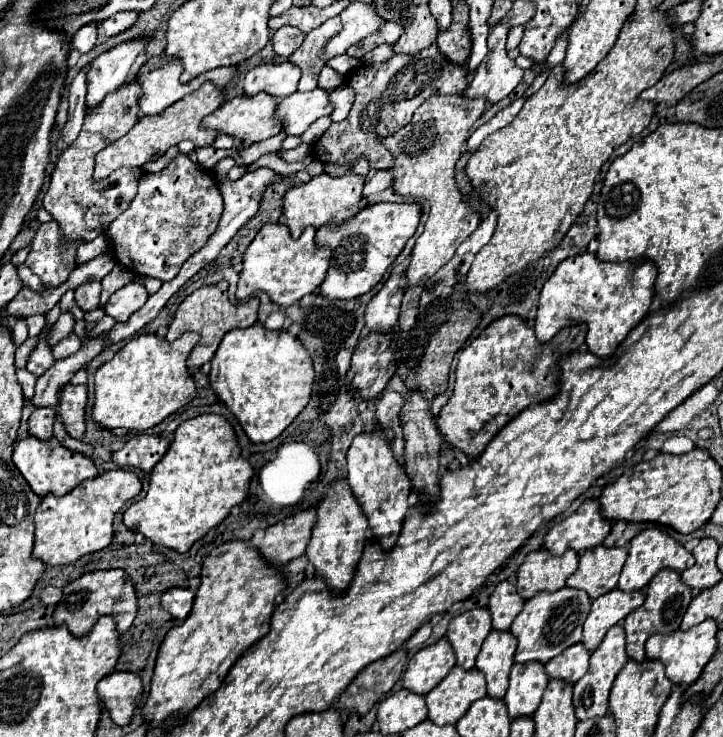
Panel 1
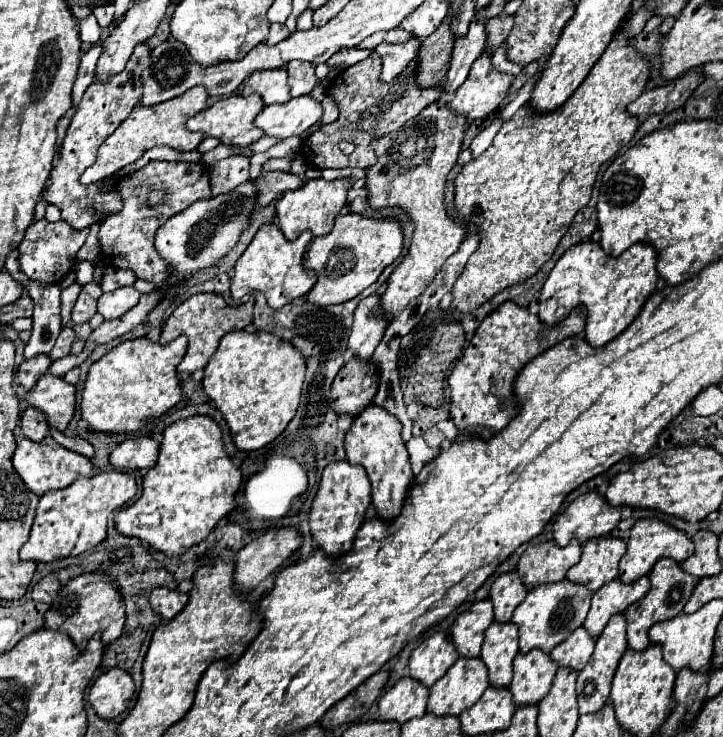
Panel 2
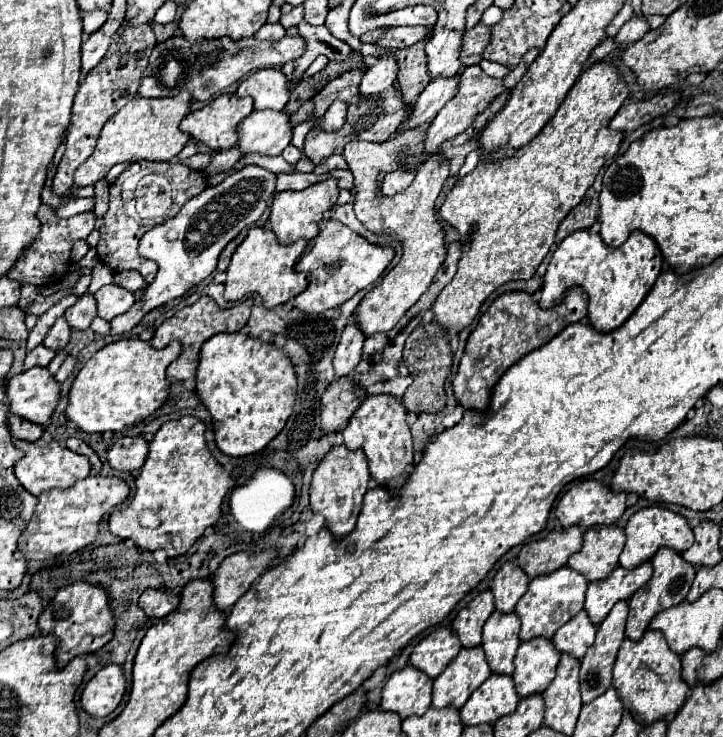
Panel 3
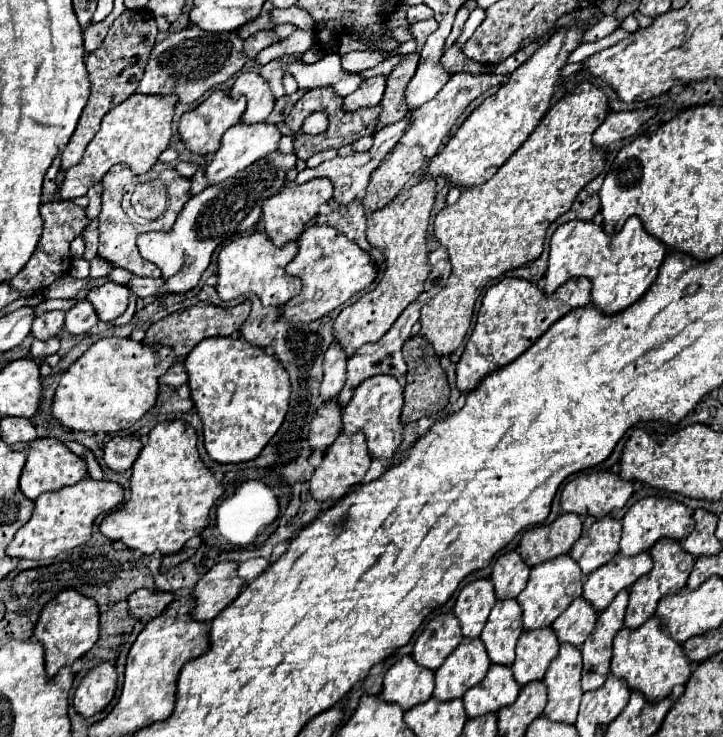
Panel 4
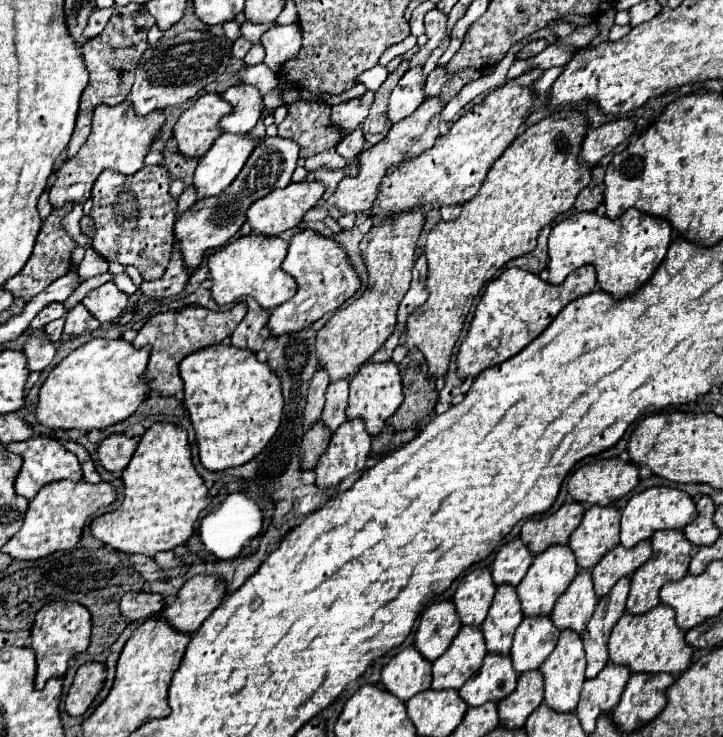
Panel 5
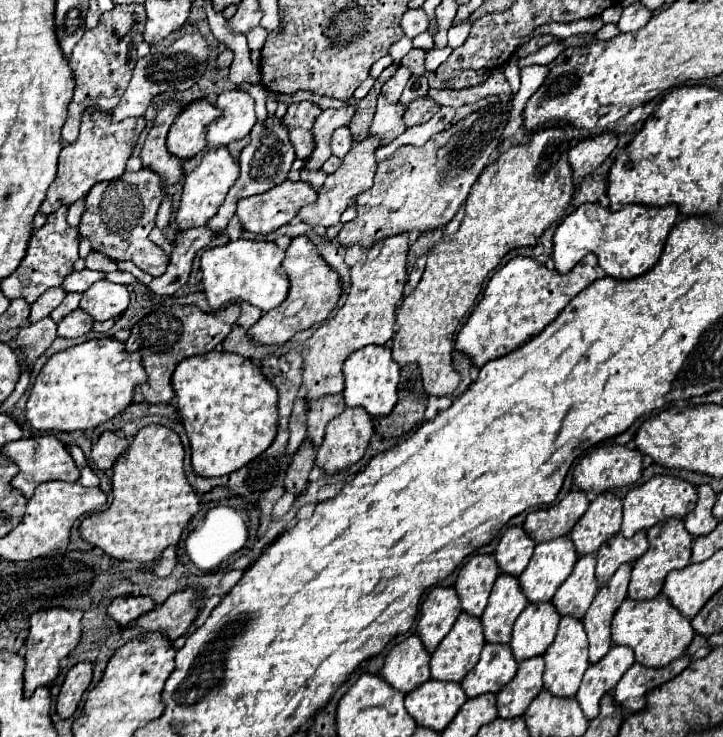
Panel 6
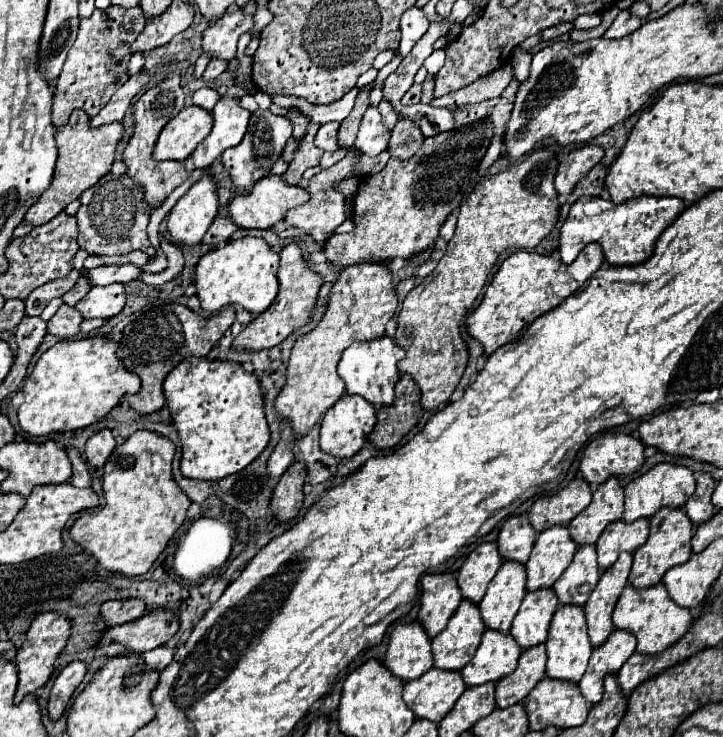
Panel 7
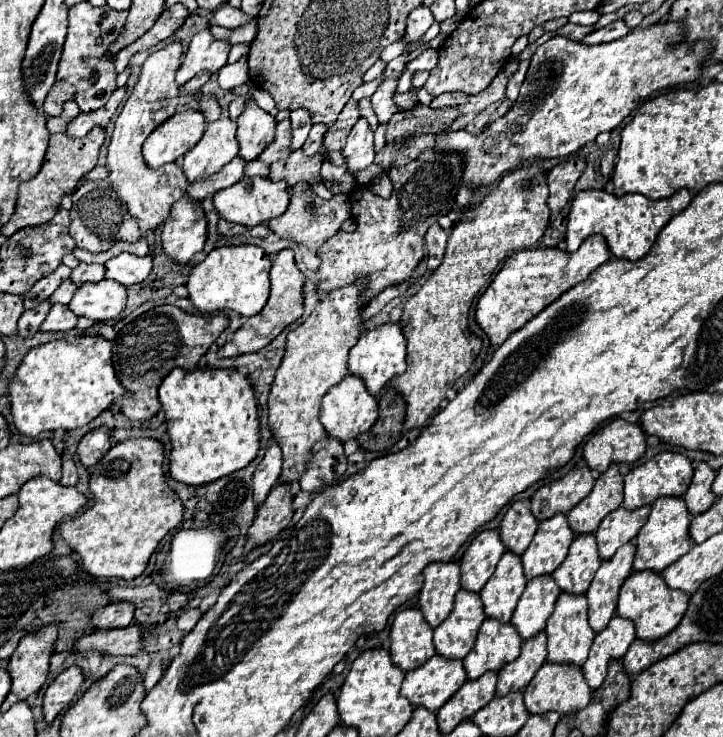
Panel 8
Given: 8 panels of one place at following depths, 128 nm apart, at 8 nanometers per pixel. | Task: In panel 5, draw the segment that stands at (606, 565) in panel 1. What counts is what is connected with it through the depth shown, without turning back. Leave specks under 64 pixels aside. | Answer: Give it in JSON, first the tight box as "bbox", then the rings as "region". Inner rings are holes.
{"bbox":[568,506,620,568],"region":[[[590,506],[584,512],[580,526],[572,532],[568,546],[576,554],[580,568],[594,568],[598,560],[620,542],[620,510],[616,506]]]}

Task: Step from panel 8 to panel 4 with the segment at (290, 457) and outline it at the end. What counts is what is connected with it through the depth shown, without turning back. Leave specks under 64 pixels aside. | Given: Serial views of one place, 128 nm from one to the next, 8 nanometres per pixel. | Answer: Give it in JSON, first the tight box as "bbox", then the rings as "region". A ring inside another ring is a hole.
{"bbox":[334,180,436,358],"region":[[[418,180],[408,194],[400,194],[398,202],[390,202],[386,204],[382,210],[376,210],[372,214],[372,218],[368,220],[368,230],[366,230],[366,238],[368,242],[378,248],[384,254],[384,274],[382,280],[376,284],[374,290],[366,292],[358,302],[346,306],[338,318],[334,320],[334,342],[346,352],[348,358],[352,358],[356,354],[358,348],[362,348],[364,344],[370,342],[378,342],[396,322],[396,318],[402,314],[402,310],[408,306],[410,300],[416,300],[416,296],[424,290],[424,280],[428,276],[428,248],[426,248],[426,230],[428,230],[428,222],[430,222],[430,210],[434,204],[434,196],[436,196],[436,180]]]}

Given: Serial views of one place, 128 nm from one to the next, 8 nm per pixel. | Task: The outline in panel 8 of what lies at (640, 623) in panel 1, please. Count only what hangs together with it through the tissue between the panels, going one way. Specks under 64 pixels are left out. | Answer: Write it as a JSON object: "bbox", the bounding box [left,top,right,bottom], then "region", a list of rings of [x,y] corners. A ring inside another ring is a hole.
{"bbox":[634,496,694,572],"region":[[[664,496],[652,504],[652,512],[646,520],[646,524],[640,528],[636,536],[636,558],[634,558],[634,570],[654,570],[662,572],[666,566],[676,562],[680,556],[684,556],[692,546],[694,540],[688,532],[690,526],[690,512],[680,496]]]}

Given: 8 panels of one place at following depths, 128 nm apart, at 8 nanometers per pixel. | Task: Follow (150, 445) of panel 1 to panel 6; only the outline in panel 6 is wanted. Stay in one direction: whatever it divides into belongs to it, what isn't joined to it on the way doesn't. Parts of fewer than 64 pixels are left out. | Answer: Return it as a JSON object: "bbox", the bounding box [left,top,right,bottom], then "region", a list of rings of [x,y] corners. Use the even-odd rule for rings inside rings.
{"bbox":[92,432,128,470],"region":[[[104,432],[92,446],[92,462],[100,470],[110,470],[116,458],[128,448],[128,440],[116,436],[114,432]]]}

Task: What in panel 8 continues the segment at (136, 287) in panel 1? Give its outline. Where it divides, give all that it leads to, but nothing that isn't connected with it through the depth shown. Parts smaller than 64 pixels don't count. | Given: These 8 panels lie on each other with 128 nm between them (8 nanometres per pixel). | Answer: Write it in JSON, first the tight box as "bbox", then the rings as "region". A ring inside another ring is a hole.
{"bbox":[68,280,126,322],"region":[[[114,280],[82,284],[68,304],[76,316],[104,322],[116,318],[126,306],[126,288]]]}

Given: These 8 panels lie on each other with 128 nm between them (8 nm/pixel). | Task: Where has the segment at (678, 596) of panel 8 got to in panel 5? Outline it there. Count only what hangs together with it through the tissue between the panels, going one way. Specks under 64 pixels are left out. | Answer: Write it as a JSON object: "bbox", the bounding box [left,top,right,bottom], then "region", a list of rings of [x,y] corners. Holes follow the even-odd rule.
{"bbox":[608,604,694,674],"region":[[[658,604],[656,608],[652,608],[640,616],[624,612],[624,616],[614,626],[610,642],[608,642],[610,660],[616,664],[628,664],[632,672],[652,672],[652,674],[684,672],[690,666],[694,648],[686,642],[684,630],[676,624],[674,616],[676,616],[676,612],[664,604]]]}

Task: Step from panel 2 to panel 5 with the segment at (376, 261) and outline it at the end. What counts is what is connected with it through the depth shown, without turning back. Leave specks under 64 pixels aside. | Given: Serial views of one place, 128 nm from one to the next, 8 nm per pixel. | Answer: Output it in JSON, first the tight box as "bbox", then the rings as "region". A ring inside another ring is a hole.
{"bbox":[268,230,360,336],"region":[[[302,230],[292,236],[282,268],[296,280],[298,292],[288,302],[284,302],[282,306],[270,312],[270,318],[268,318],[270,336],[292,334],[302,328],[308,328],[324,314],[338,310],[360,288],[360,280],[352,270],[346,258],[346,252],[334,240],[324,238],[314,230]]]}

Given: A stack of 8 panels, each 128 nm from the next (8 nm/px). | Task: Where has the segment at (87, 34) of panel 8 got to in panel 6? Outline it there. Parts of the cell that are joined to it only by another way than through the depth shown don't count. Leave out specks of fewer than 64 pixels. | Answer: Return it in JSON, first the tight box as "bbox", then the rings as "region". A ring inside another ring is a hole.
{"bbox":[62,4,146,142],"region":[[[124,4],[114,6],[110,12],[100,16],[100,24],[92,30],[86,30],[82,40],[74,46],[72,56],[68,58],[72,76],[74,76],[74,96],[68,106],[68,118],[62,128],[62,140],[72,142],[78,136],[80,116],[86,108],[98,108],[100,112],[110,112],[124,90],[128,88],[132,70],[136,66],[136,48],[142,42],[142,32],[146,24],[146,14],[142,4]]]}

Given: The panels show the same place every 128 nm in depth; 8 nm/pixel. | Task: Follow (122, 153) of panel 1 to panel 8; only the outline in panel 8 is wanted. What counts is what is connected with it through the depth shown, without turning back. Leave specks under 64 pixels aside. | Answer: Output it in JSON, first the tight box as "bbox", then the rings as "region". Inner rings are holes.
{"bbox":[2,100,104,236],"region":[[[68,100],[68,102],[64,102],[60,116],[56,116],[56,118],[50,116],[46,120],[46,128],[50,132],[50,142],[48,142],[48,150],[44,154],[44,162],[42,162],[42,166],[40,166],[40,170],[38,170],[38,174],[34,178],[26,180],[26,182],[22,182],[18,186],[16,210],[14,210],[12,218],[8,220],[8,224],[2,226],[2,236],[12,236],[20,228],[38,226],[38,224],[48,222],[54,216],[54,212],[58,210],[62,194],[74,192],[74,188],[78,186],[78,180],[96,166],[98,150],[100,150],[100,146],[104,142],[104,128],[96,126],[84,138],[76,138],[76,140],[64,136],[64,124],[68,120],[72,120],[72,116],[76,116],[76,112],[80,112],[78,104]]]}

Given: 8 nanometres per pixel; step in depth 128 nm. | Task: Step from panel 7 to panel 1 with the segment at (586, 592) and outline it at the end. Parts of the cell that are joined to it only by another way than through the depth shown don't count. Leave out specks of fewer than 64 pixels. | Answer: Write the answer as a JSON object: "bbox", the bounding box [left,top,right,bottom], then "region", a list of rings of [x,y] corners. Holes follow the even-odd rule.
{"bbox":[544,642,590,684],"region":[[[578,642],[578,644],[572,644],[570,648],[566,648],[560,656],[554,656],[544,666],[546,666],[546,672],[550,678],[568,680],[570,684],[574,684],[576,680],[580,680],[586,674],[588,660],[590,660],[590,652],[584,648],[582,642]]]}

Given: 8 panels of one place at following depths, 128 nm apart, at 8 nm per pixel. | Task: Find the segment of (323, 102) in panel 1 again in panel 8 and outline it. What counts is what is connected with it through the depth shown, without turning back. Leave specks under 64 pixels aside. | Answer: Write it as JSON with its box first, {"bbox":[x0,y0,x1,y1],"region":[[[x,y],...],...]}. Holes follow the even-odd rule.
{"bbox":[160,198,206,264],"region":[[[192,198],[176,202],[172,206],[172,220],[162,228],[160,242],[170,260],[188,264],[194,254],[202,252],[206,242],[206,216],[202,206]]]}

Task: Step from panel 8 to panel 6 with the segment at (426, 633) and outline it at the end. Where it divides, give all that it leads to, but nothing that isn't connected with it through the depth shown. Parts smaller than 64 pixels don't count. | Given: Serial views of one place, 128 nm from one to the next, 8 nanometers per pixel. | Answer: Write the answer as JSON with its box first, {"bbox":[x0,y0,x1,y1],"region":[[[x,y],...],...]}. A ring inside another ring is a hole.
{"bbox":[382,634,430,694],"region":[[[410,634],[406,640],[402,640],[398,646],[394,646],[388,656],[386,656],[386,662],[384,662],[384,668],[382,668],[382,678],[394,686],[396,690],[408,694],[410,688],[416,688],[420,686],[424,680],[430,678],[430,652],[424,648],[422,640],[418,634]]]}

